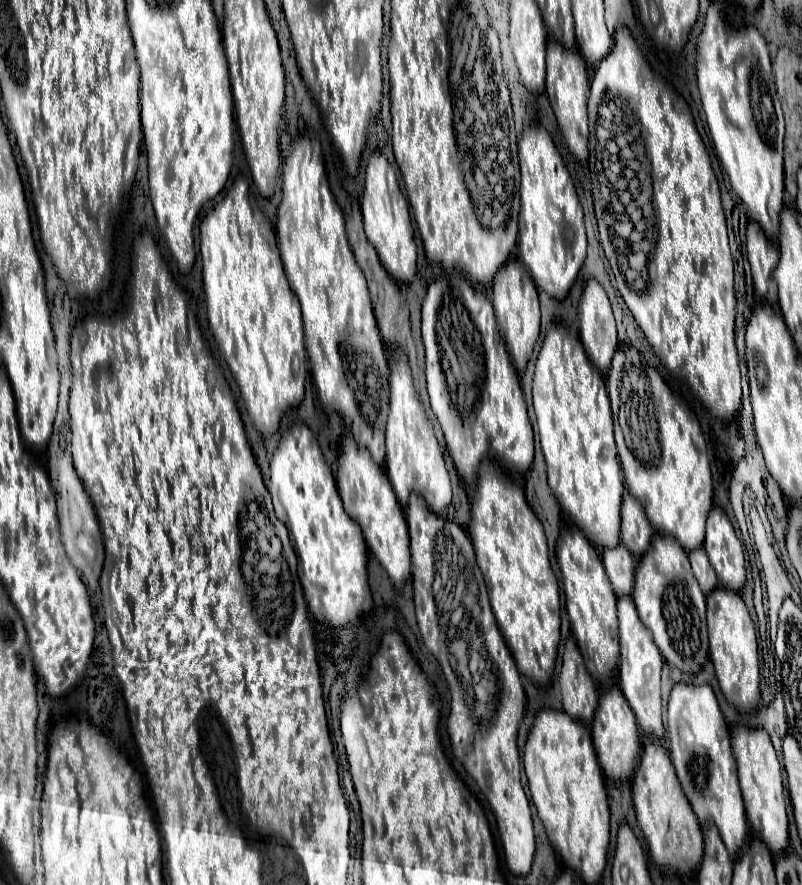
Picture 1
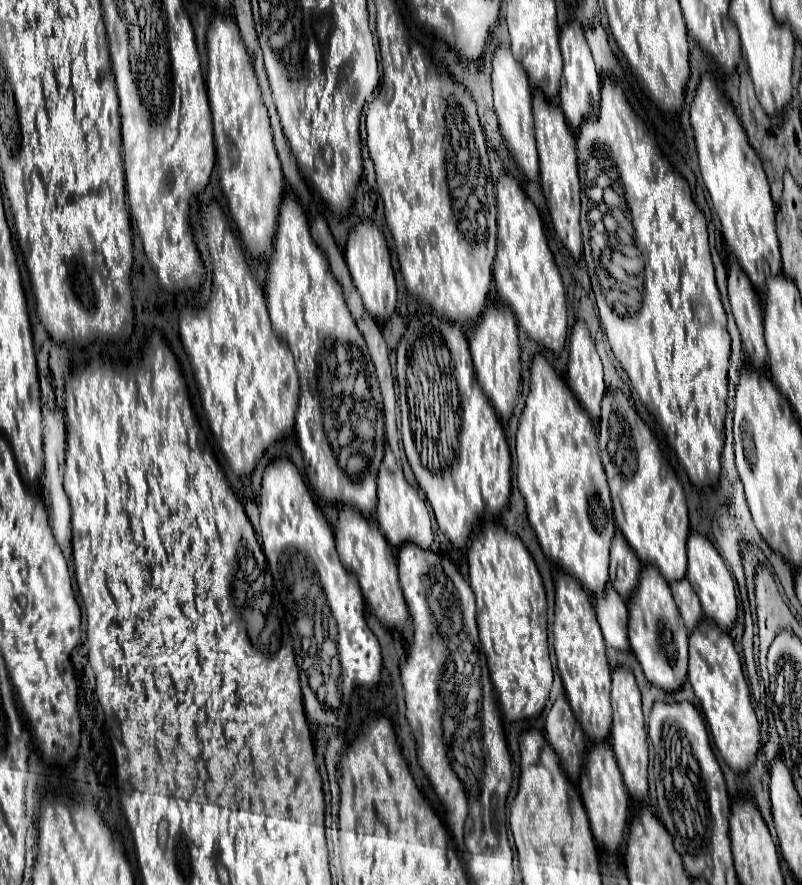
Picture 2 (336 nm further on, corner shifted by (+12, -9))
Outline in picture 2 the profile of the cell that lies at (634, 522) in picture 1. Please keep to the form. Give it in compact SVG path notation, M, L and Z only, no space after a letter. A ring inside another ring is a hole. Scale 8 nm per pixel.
M616 532L610 548L610 584L616 592L628 602L632 598L640 574L640 562L636 554L632 554L632 548L628 546L626 538Z

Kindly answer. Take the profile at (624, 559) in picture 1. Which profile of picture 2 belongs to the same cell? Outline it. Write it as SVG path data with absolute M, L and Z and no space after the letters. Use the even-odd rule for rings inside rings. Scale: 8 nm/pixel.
M608 584L602 598L594 602L598 624L602 628L606 646L616 650L630 650L628 642L628 608L620 594Z

